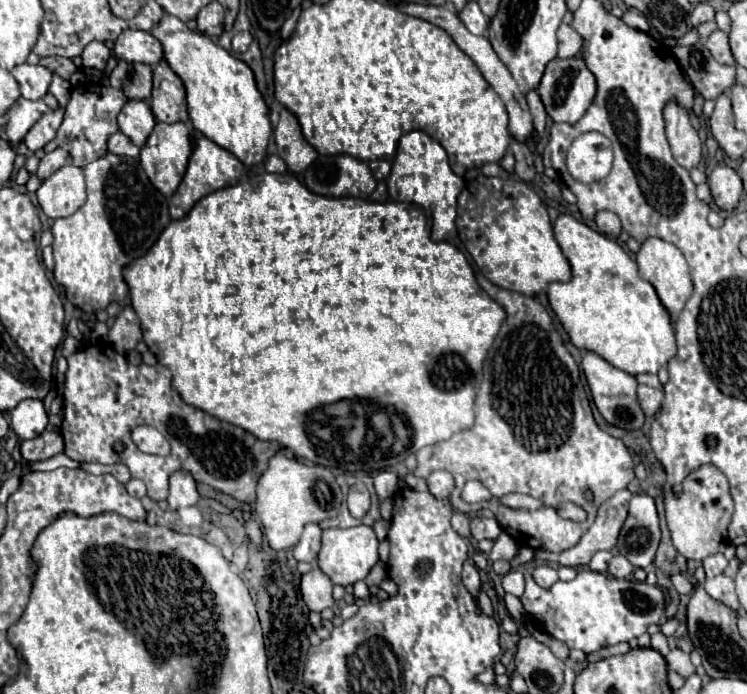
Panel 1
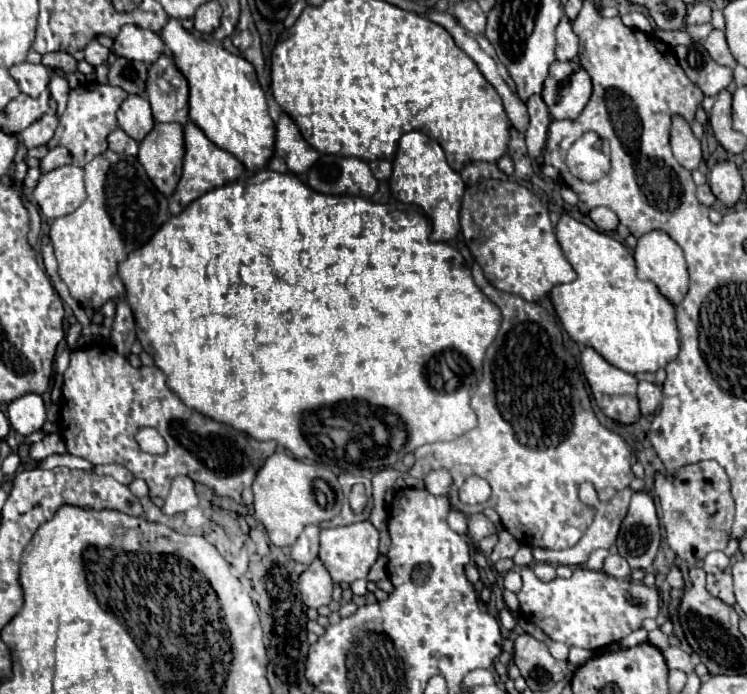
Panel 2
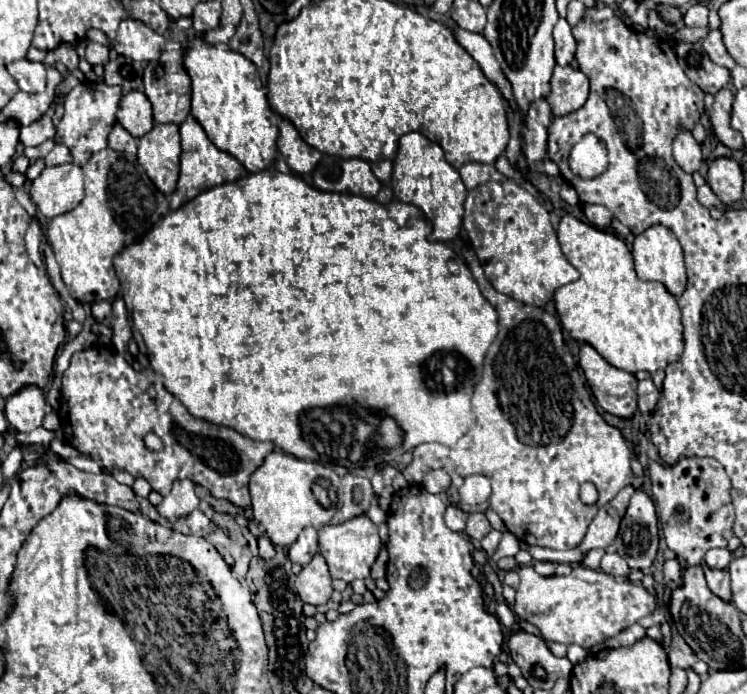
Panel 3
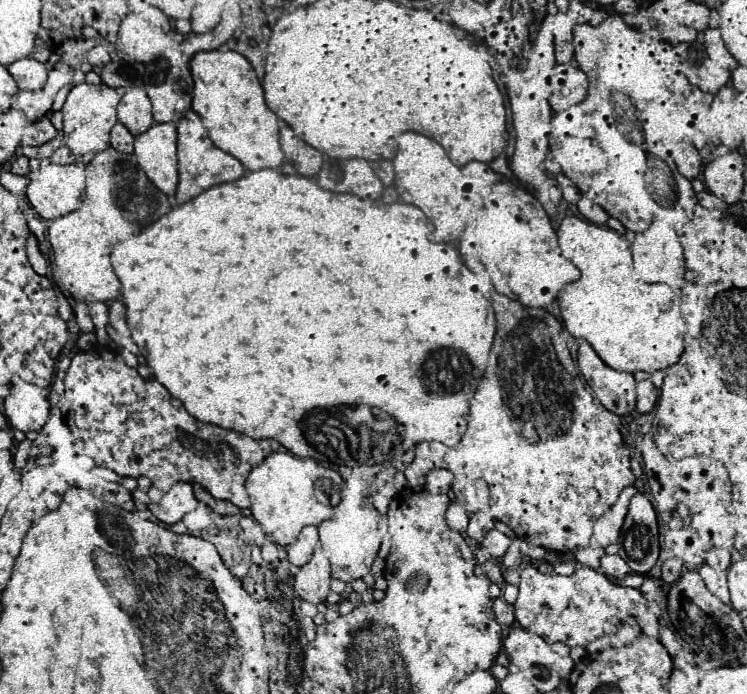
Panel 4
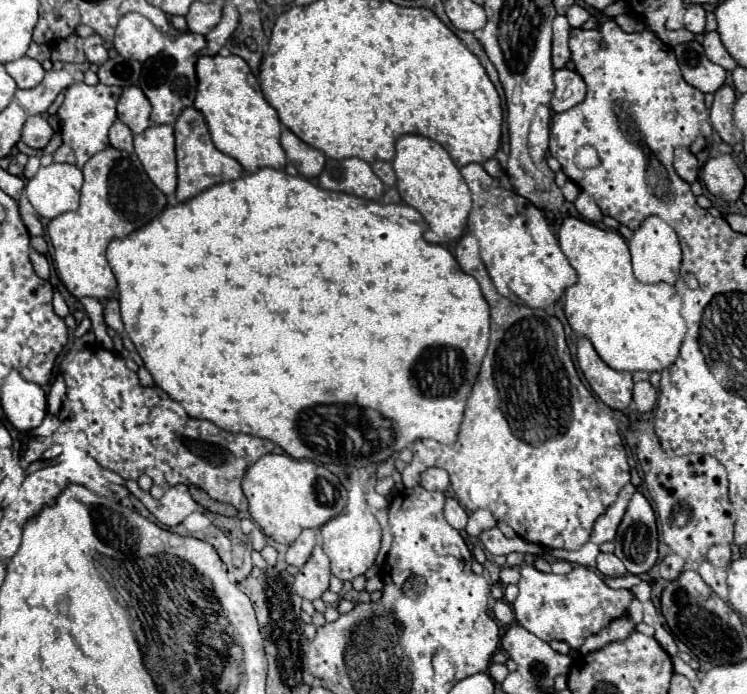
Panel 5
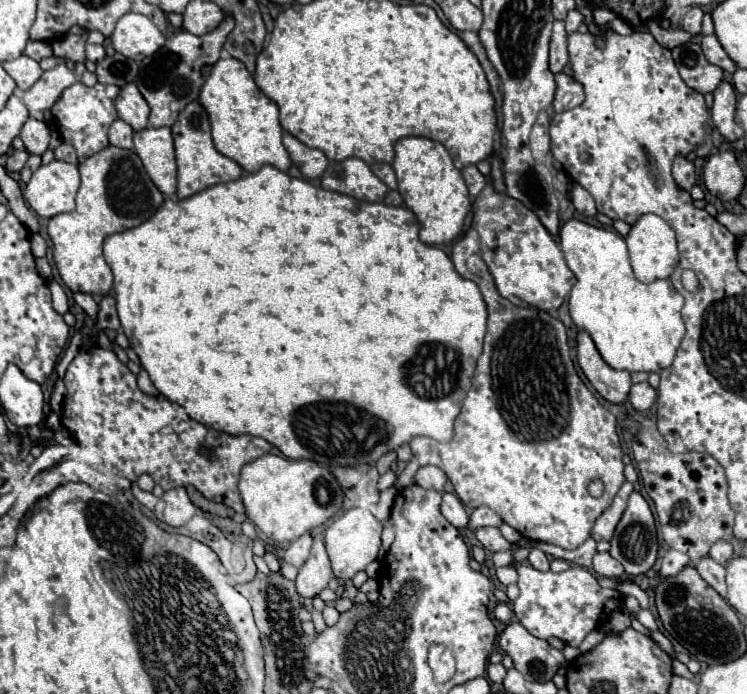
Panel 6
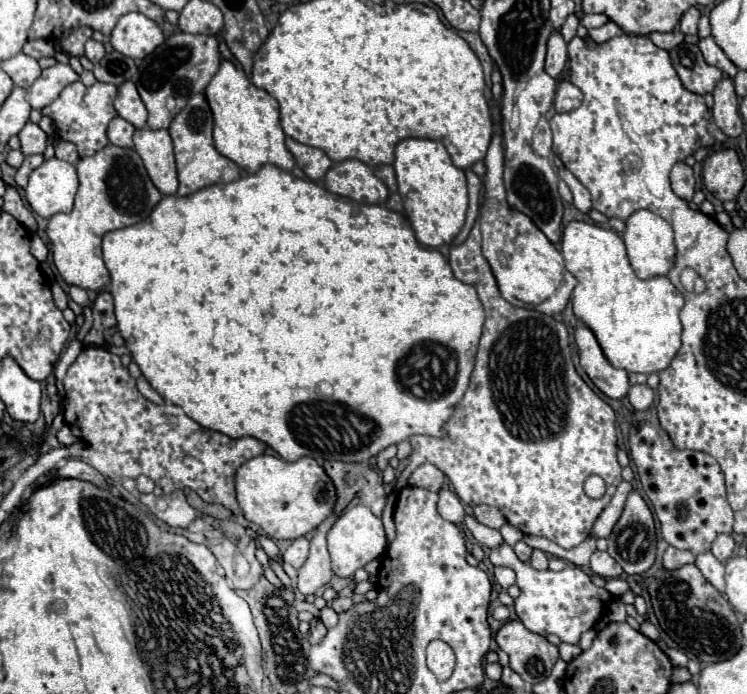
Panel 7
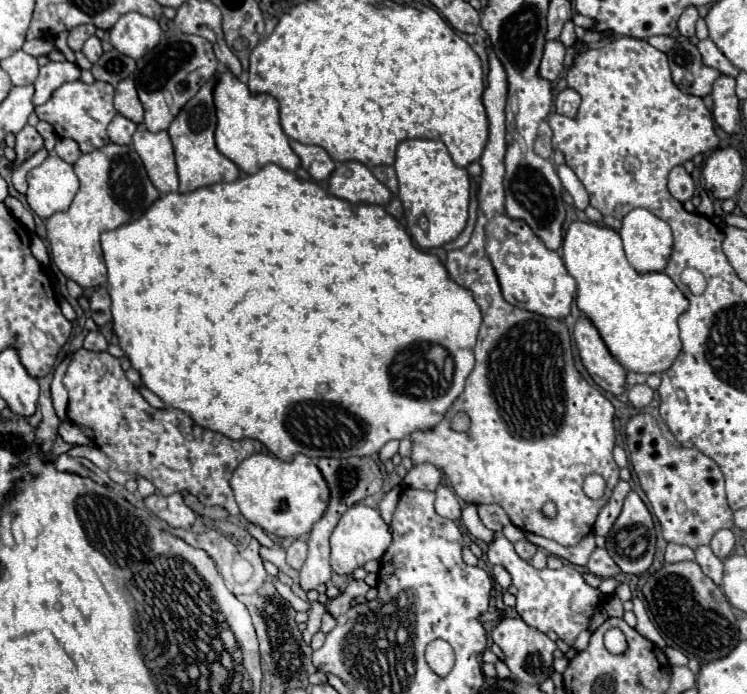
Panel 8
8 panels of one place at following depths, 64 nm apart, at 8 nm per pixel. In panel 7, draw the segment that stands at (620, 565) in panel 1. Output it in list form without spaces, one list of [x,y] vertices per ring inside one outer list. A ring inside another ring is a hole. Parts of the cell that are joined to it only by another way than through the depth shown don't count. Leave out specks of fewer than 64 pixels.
[[[594,552],[590,558],[590,568],[594,574],[602,578],[618,578],[624,572],[608,552]]]

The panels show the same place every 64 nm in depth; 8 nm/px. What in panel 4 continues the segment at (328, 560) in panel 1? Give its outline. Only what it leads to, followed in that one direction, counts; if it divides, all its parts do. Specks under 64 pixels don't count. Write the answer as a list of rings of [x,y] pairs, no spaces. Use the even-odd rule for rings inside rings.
[[[356,510],[352,514],[346,514],[342,518],[330,518],[318,528],[320,544],[330,560],[332,566],[332,576],[342,580],[342,582],[352,582],[356,578],[364,578],[374,564],[374,558],[380,550],[380,534],[378,534],[378,524],[370,518],[368,510]]]

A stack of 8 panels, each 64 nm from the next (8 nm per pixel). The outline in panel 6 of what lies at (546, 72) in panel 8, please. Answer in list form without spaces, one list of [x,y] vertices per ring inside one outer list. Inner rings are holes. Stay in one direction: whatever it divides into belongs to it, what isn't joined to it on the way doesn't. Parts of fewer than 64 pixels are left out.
[[[554,22],[552,38],[550,38],[550,72],[558,74],[568,64],[568,48],[566,48],[566,30],[564,22]]]

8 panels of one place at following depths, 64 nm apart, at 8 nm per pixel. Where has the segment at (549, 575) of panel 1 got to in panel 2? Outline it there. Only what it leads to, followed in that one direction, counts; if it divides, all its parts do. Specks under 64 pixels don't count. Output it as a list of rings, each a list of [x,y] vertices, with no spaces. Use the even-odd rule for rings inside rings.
[[[536,562],[536,564],[534,564],[534,574],[536,574],[540,580],[544,580],[544,582],[556,578],[554,566],[552,566],[552,564],[542,564],[542,562]]]

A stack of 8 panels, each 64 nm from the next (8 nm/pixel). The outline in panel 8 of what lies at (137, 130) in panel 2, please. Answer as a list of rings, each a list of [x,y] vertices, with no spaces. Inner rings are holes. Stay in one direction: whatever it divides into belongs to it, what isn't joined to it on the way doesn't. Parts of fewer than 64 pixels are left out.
[[[128,78],[128,80],[122,80],[118,86],[116,86],[116,94],[114,94],[114,108],[122,114],[122,116],[128,116],[132,122],[140,124],[144,120],[144,110],[142,110],[142,104],[138,100],[138,94],[136,94],[136,86],[134,86],[134,80]]]

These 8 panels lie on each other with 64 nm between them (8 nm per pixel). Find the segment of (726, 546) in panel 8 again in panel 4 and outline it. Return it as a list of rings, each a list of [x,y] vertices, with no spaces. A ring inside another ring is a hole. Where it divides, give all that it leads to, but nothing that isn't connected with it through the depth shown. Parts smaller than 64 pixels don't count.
[[[710,548],[706,554],[706,562],[714,568],[726,568],[730,564],[730,548]]]

